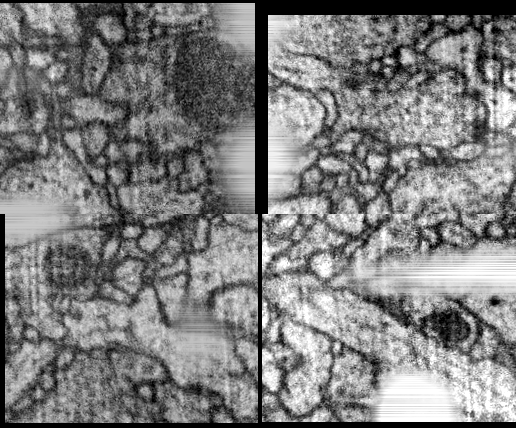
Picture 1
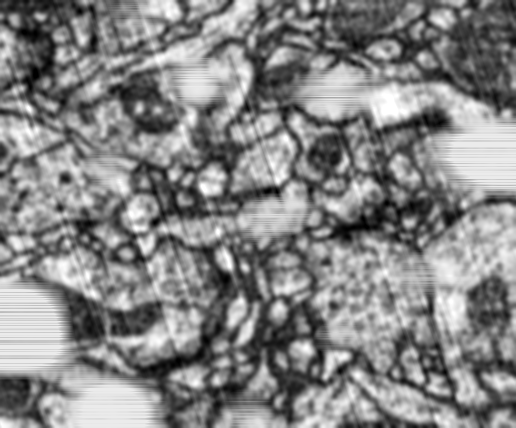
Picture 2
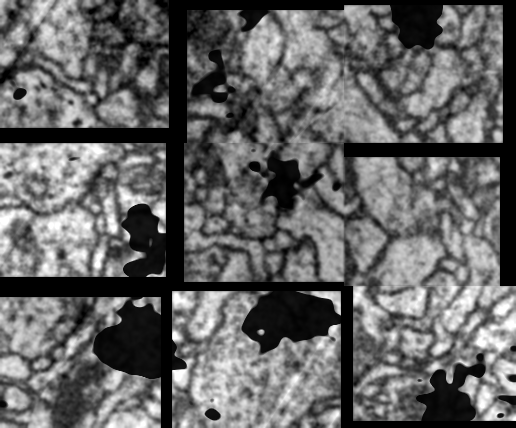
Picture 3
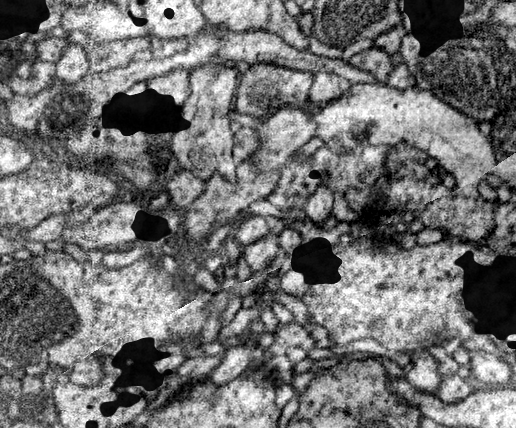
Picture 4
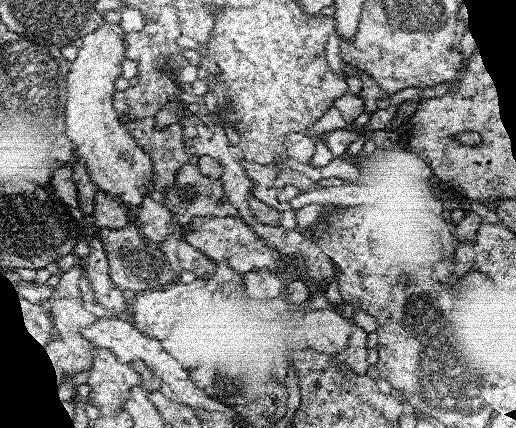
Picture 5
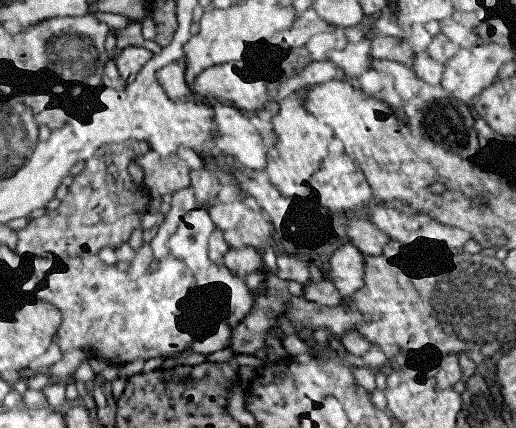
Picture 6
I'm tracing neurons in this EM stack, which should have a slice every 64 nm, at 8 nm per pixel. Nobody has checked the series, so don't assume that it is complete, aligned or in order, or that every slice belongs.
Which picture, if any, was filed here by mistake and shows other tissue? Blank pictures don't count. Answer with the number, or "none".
none

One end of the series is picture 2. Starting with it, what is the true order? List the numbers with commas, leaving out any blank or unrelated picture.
2, 5, 4, 6, 1, 3

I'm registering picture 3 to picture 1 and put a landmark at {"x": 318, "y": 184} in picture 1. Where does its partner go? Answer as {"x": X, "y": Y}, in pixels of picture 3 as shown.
{"x": 64, "y": 412}

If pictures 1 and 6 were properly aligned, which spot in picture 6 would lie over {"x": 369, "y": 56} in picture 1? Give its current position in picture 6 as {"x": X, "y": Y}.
{"x": 102, "y": 255}

